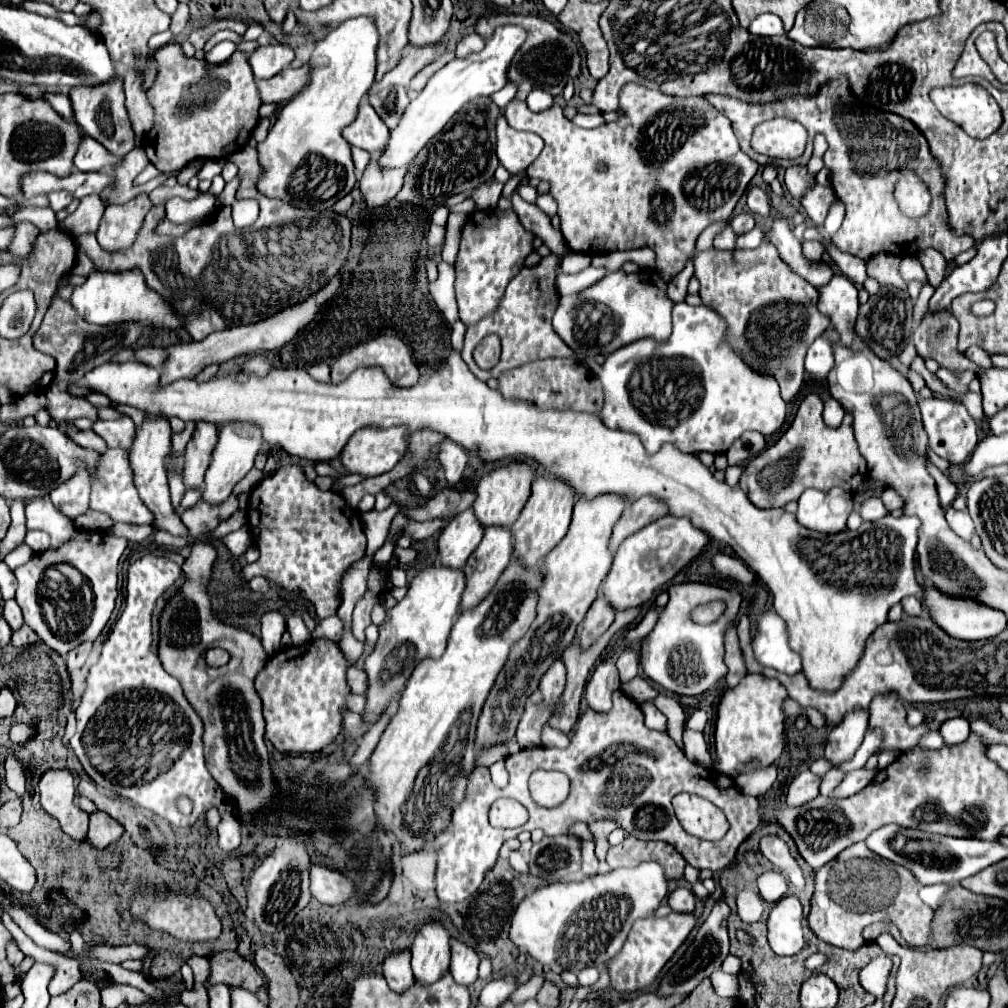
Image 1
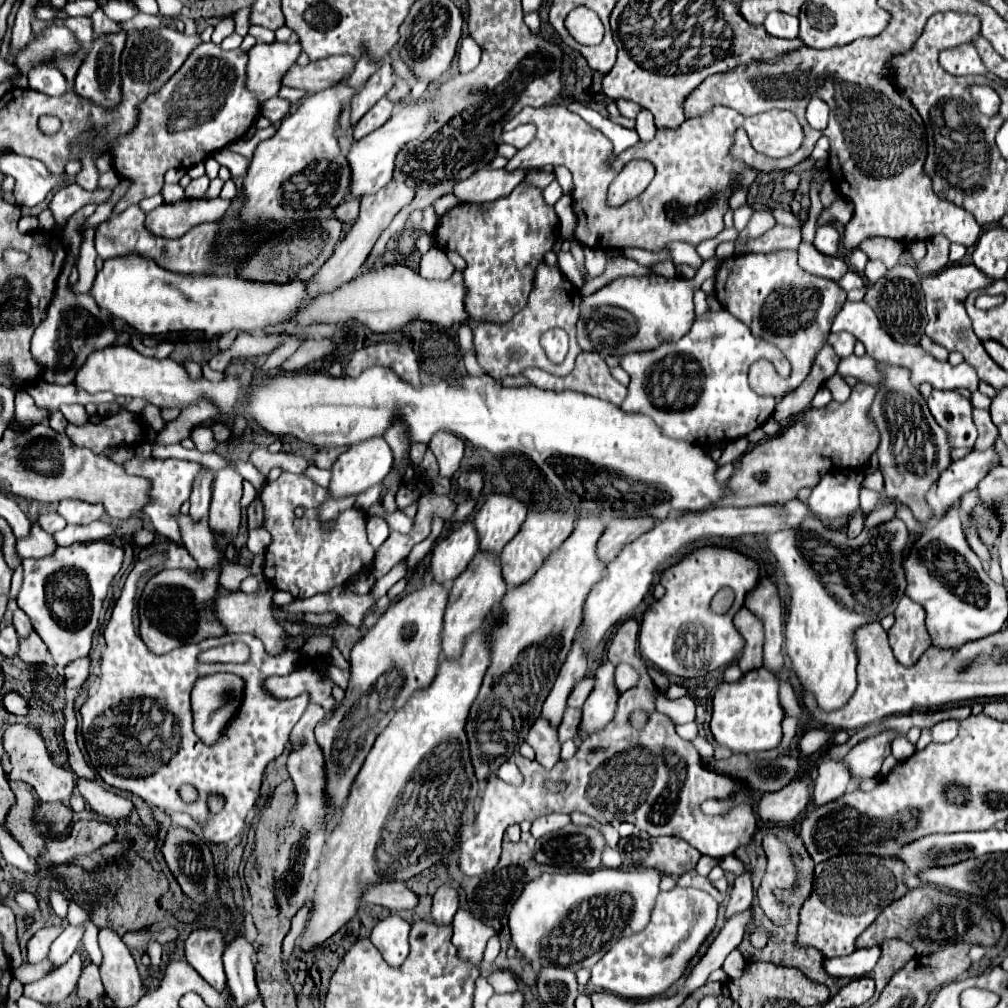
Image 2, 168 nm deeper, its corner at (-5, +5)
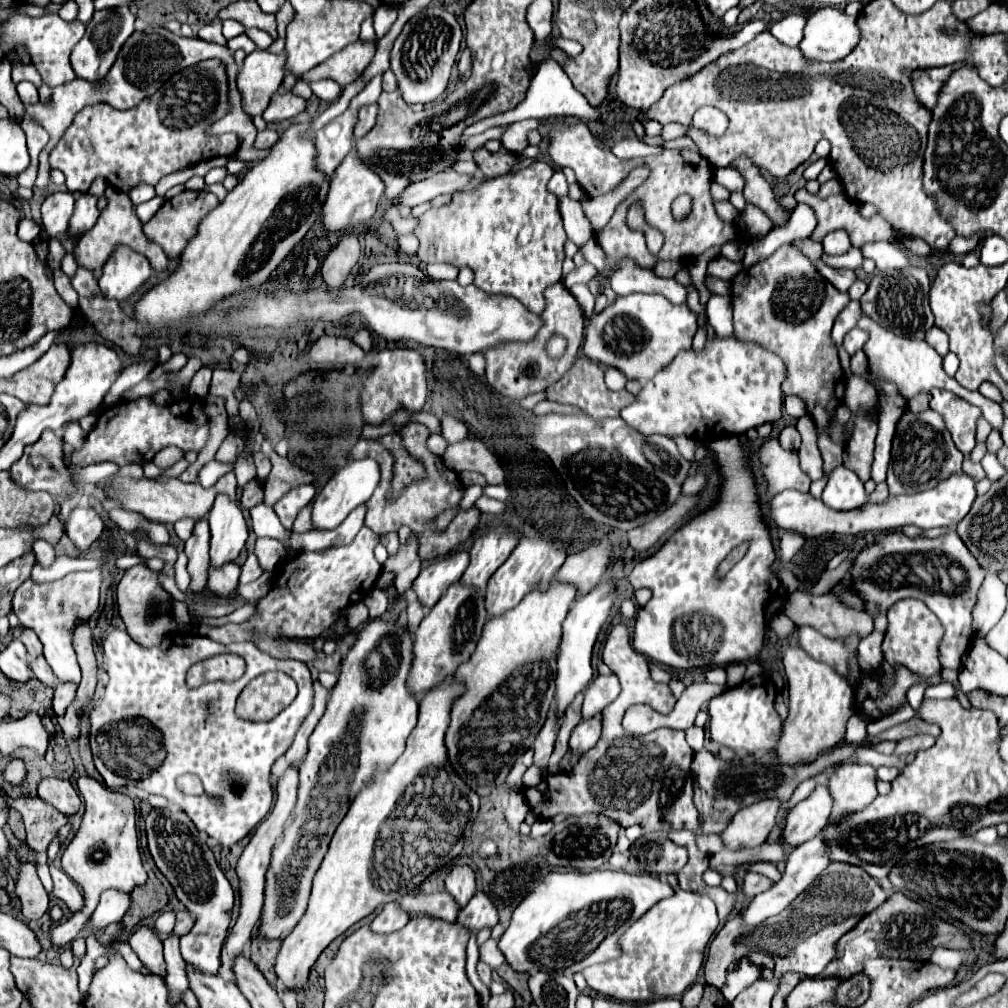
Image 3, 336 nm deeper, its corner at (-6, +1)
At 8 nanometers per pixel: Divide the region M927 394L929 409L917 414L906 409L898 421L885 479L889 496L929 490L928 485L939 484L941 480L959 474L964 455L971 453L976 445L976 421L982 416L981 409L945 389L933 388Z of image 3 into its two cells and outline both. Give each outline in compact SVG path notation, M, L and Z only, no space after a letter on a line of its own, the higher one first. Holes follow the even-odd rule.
M933 388L927 394L930 401L929 409L942 415L957 449L963 455L971 453L977 442L976 421L982 416L981 409L945 389Z
M933 409L914 414L905 410L898 421L891 449L891 460L885 482L889 496L916 494L929 490L928 485L936 485L949 476L962 471L964 455L957 449L942 415Z

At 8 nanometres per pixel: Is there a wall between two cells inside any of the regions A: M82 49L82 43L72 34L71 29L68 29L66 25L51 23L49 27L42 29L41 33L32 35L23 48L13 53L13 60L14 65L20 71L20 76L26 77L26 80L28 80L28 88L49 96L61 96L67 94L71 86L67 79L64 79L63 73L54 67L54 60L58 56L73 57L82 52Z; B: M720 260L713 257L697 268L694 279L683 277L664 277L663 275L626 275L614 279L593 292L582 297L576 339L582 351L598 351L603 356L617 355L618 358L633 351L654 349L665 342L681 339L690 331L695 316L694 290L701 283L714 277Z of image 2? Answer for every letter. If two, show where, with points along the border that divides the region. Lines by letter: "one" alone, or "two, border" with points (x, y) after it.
A: two, border (53, 66), (34, 66), (27, 73), (26, 77)
B: one

